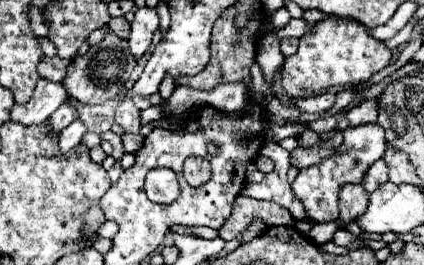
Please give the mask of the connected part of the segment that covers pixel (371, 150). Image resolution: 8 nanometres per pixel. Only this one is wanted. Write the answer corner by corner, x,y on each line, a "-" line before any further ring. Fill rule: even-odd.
366,124
366,126
350,126
342,132
344,140
342,146
322,162
304,168
298,172
292,190
296,196
304,202
304,208
314,222
334,222
338,220
338,192
344,184
362,184
362,178
366,170
384,156
386,150
386,138
384,130
378,124

